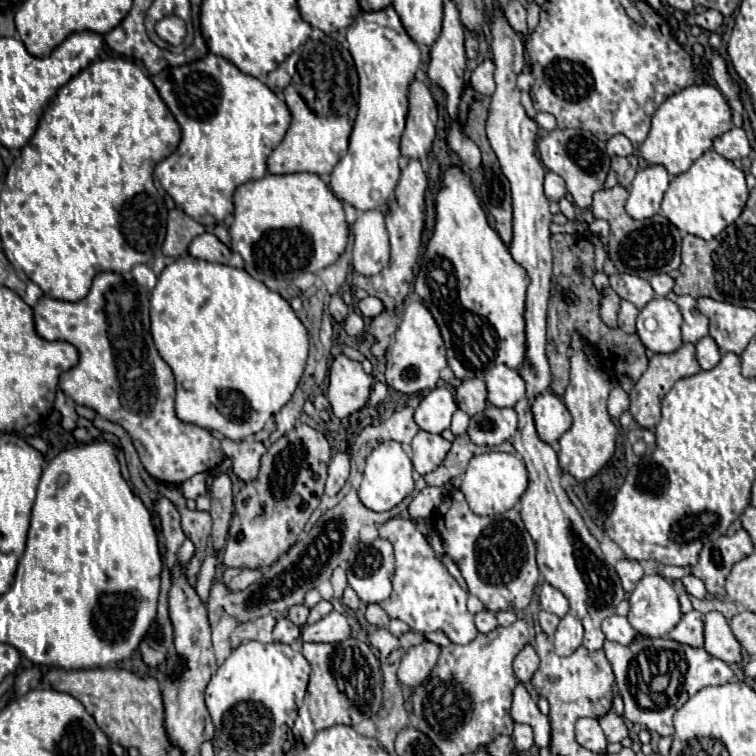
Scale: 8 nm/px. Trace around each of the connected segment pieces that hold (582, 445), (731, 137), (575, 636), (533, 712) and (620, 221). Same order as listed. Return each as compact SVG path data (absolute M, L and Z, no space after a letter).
M577 331L571 333L571 383L563 395L563 401L573 417L573 425L563 437L559 439L561 451L559 451L559 465L563 471L569 471L577 481L587 481L593 475L601 471L601 467L613 457L615 451L615 437L617 427L611 421L607 413L607 395L617 385L617 379L613 373L607 371L607 377L601 369L595 369L599 365L591 365L587 355L583 353L583 339Z
M733 127L731 131L719 135L715 141L713 141L713 149L723 155L725 159L729 161L735 161L735 159L743 159L749 155L751 151L751 145L749 145L749 139L745 135L743 129L739 127Z
M565 615L555 631L555 653L571 655L583 643L581 621L573 615Z
M517 683L517 687L513 689L513 701L511 701L509 713L515 723L527 723L533 727L537 747L549 745L549 739L551 739L549 719L537 709L537 703L533 701L533 697L529 695L523 683Z
M617 185L613 189L599 189L593 195L593 215L605 219L611 225L609 235L609 257L615 263L617 271L651 279L659 273L673 273L681 265L681 233L679 229L663 215L655 215L647 221L635 221L625 213L625 201L629 193L625 187Z

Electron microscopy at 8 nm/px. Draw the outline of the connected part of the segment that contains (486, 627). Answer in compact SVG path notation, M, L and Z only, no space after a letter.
M481 611L475 615L475 627L481 631L481 633L489 633L497 627L497 619L495 619L495 613L491 611Z

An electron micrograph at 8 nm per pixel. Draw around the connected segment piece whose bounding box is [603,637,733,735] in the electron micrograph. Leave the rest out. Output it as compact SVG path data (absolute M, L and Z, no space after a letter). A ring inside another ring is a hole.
M641 637L629 645L605 641L605 655L613 665L615 683L623 703L623 717L645 725L649 731L659 735L673 735L673 713L699 689L707 685L725 685L733 679L733 671L721 659L709 655L705 649L681 645L671 639ZM655 677L661 681L655 683Z

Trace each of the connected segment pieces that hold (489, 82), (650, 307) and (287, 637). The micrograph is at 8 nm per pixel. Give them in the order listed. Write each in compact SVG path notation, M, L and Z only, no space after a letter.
M485 59L483 63L479 63L471 75L471 87L483 95L493 95L495 91L493 71L495 71L495 65L491 59Z
M651 299L637 317L637 335L653 353L673 353L681 347L681 311L675 301Z
M279 619L277 621L277 625L275 625L275 629L273 629L273 641L279 641L279 643L293 643L295 639L299 639L299 635L301 635L301 629L295 625L295 623L291 623L289 619Z

